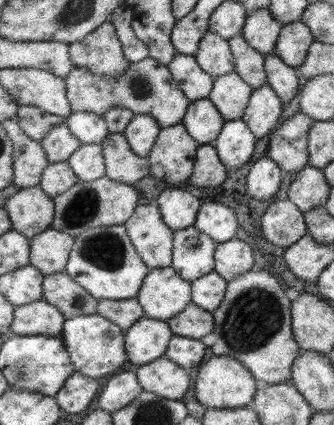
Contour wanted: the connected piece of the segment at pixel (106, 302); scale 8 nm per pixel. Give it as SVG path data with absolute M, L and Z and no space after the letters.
M137 298L99 299L97 314L116 322L122 330L126 331L144 316L144 307Z

